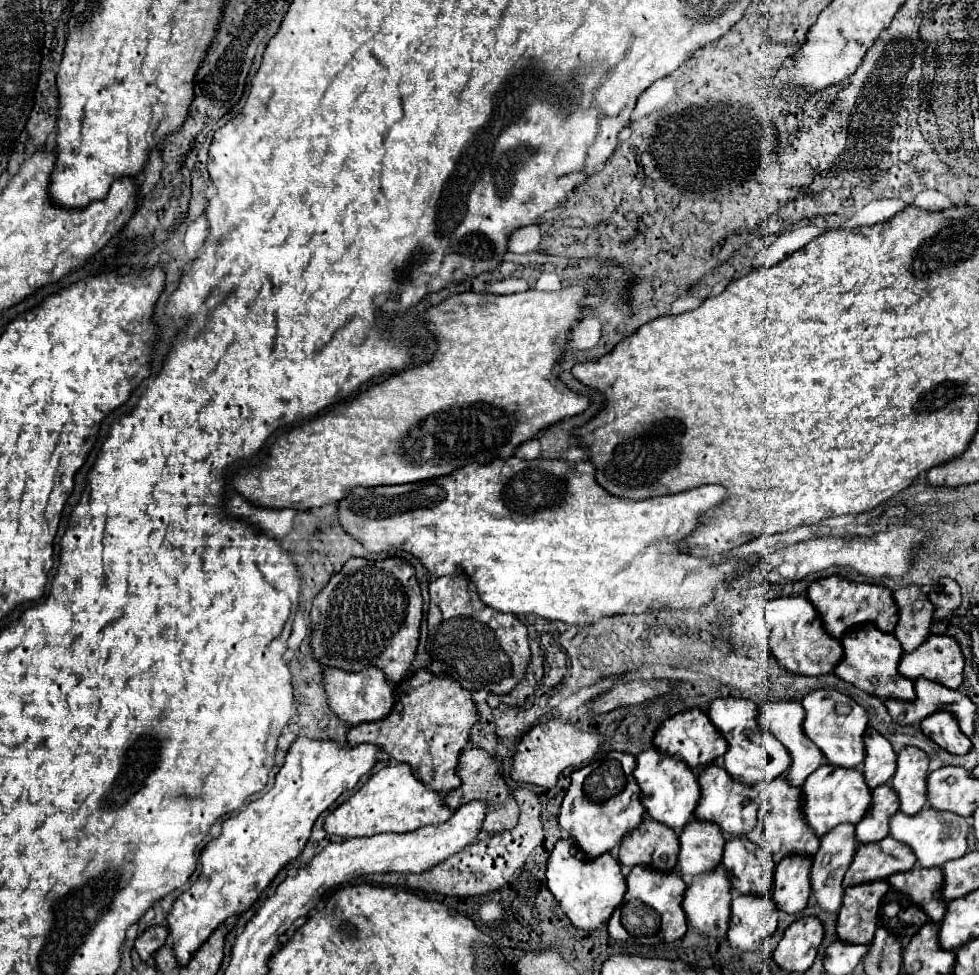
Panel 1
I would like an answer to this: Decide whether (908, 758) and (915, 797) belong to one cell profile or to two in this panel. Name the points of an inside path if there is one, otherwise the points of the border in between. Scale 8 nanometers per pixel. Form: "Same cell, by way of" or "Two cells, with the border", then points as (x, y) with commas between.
Same cell, by way of (905, 765), (908, 781), (908, 792)

